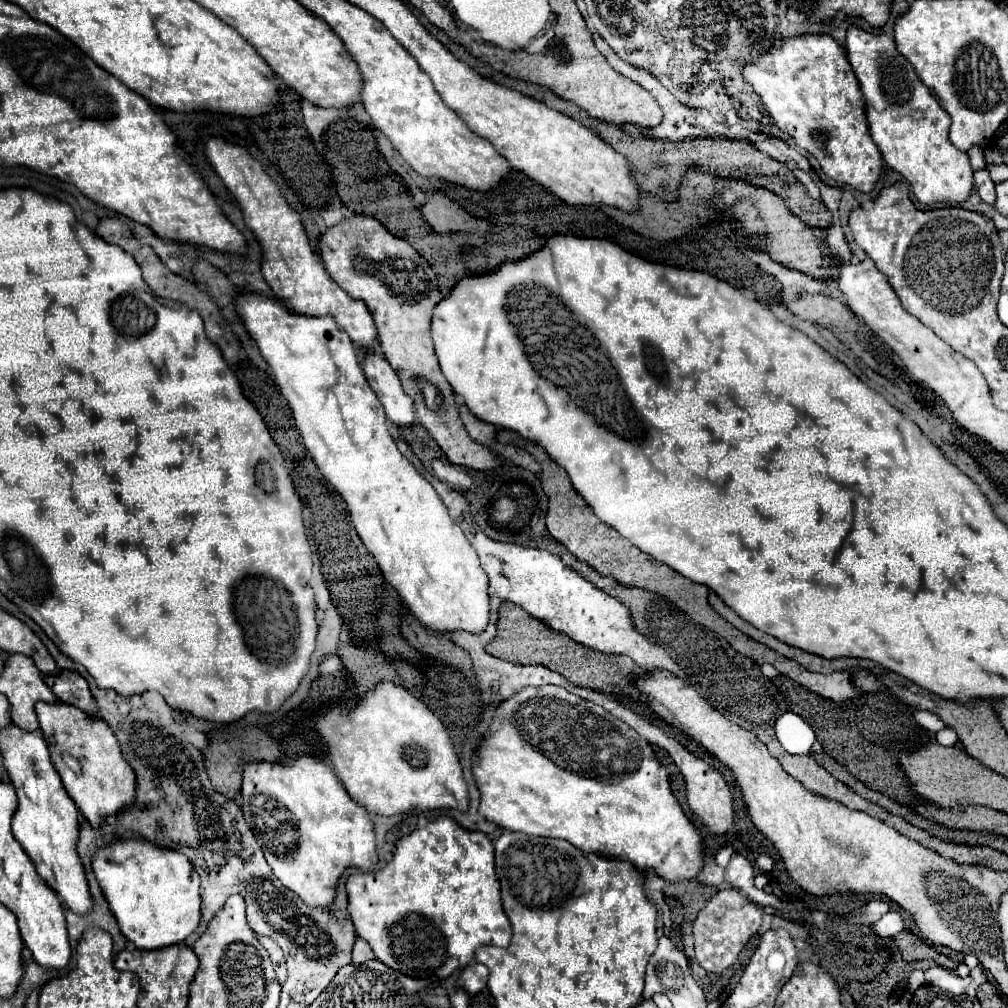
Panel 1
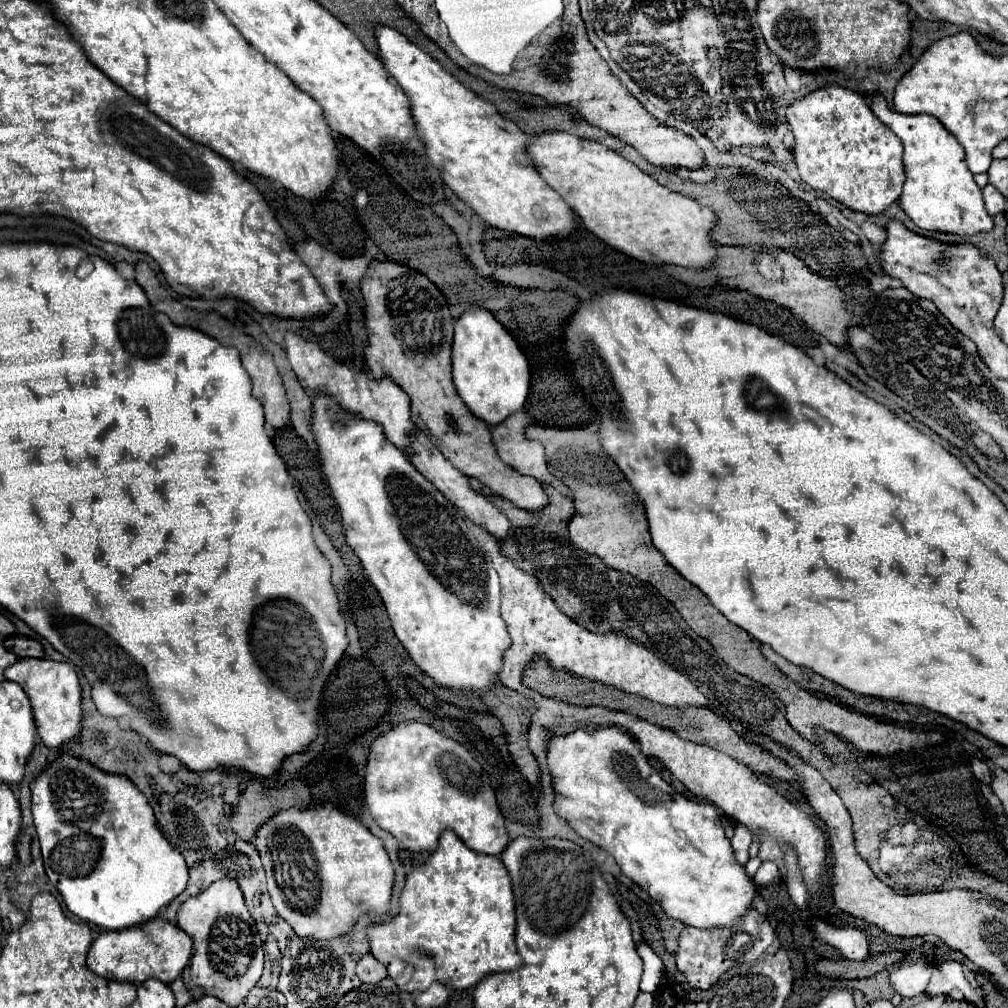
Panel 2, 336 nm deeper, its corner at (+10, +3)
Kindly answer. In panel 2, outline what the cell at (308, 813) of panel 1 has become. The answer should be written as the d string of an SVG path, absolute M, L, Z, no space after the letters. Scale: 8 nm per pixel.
M322 805L318 809L306 811L286 809L274 815L266 825L260 827L254 839L254 847L262 857L268 877L268 893L278 915L282 915L302 939L330 941L344 937L352 931L364 913L390 913L394 867L384 849L384 843L374 837L358 819L338 811L332 805Z

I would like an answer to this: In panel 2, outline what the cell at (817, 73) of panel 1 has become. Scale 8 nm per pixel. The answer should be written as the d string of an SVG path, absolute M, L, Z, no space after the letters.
M836 85L824 87L800 101L794 101L786 109L786 117L796 139L794 161L806 185L810 185L814 191L828 193L828 197L840 201L848 209L866 215L880 215L898 201L902 185L906 181L902 169L902 143L894 133L890 133L886 125L882 125L882 121L878 121L878 117L874 117L870 105L862 95Z

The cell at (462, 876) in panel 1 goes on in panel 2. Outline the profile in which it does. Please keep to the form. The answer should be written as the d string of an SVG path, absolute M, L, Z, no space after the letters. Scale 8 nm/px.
M454 831L440 835L438 849L426 859L424 865L414 867L406 879L400 895L400 913L382 925L368 929L372 955L388 969L388 977L412 995L422 993L432 983L442 983L448 989L468 989L490 973L514 971L524 965L516 951L516 905L512 895L512 881L500 857L484 855L468 849Z

